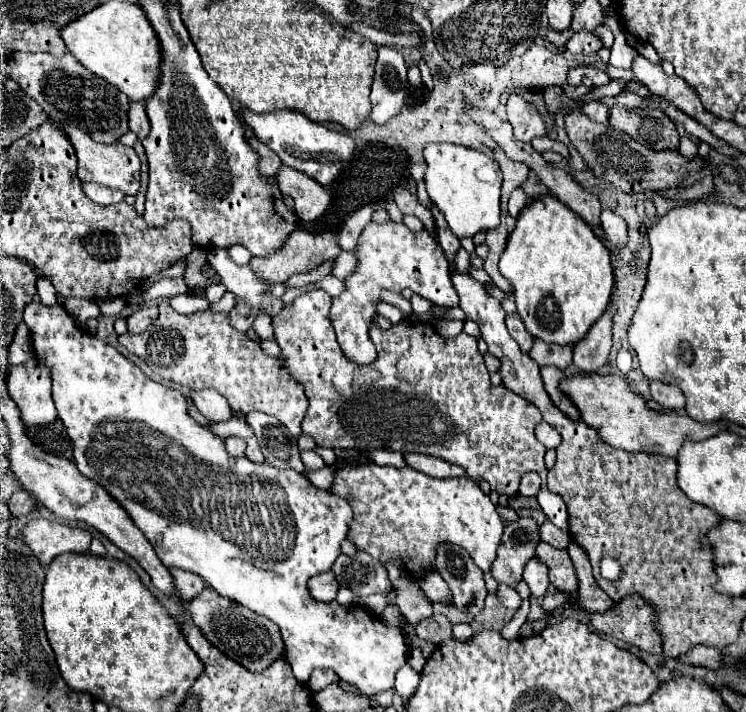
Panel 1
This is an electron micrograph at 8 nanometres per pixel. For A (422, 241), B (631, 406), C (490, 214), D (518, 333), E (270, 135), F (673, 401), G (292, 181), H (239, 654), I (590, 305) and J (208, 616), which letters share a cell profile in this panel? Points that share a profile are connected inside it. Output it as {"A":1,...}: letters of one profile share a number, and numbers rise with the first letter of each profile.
{"A":1,"B":2,"C":3,"D":4,"E":5,"F":6,"G":7,"H":8,"I":9,"J":8}

